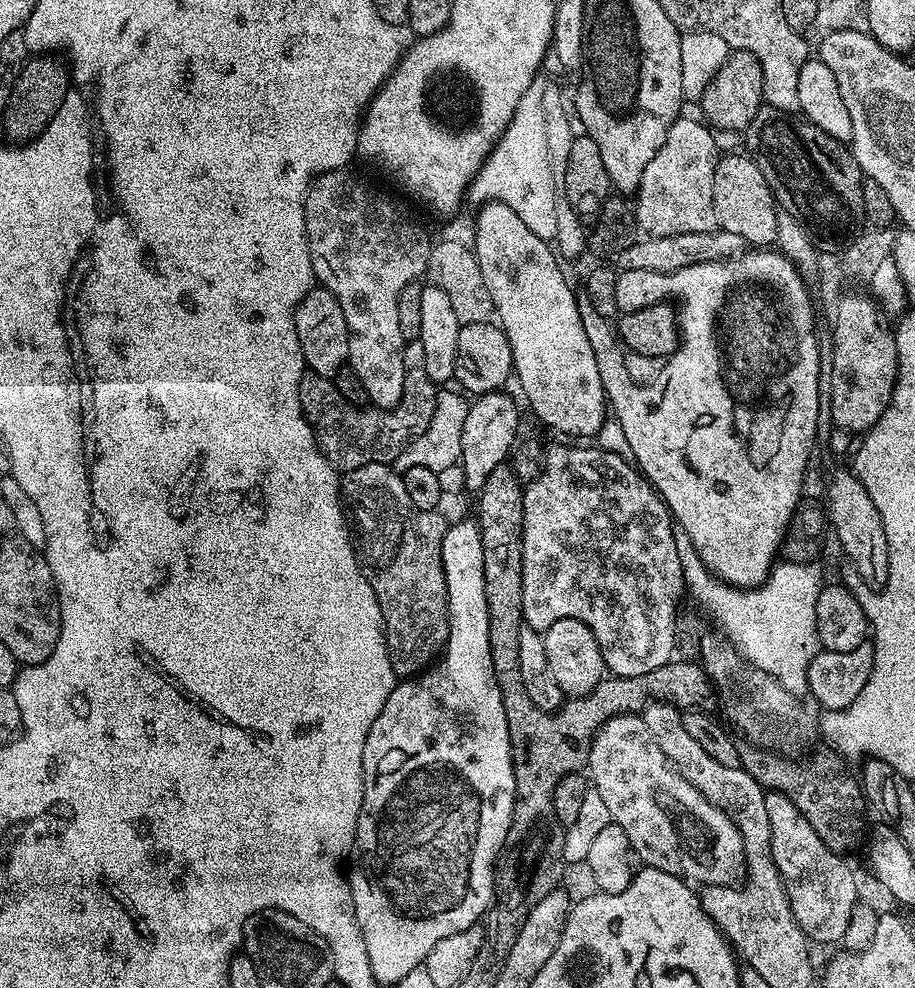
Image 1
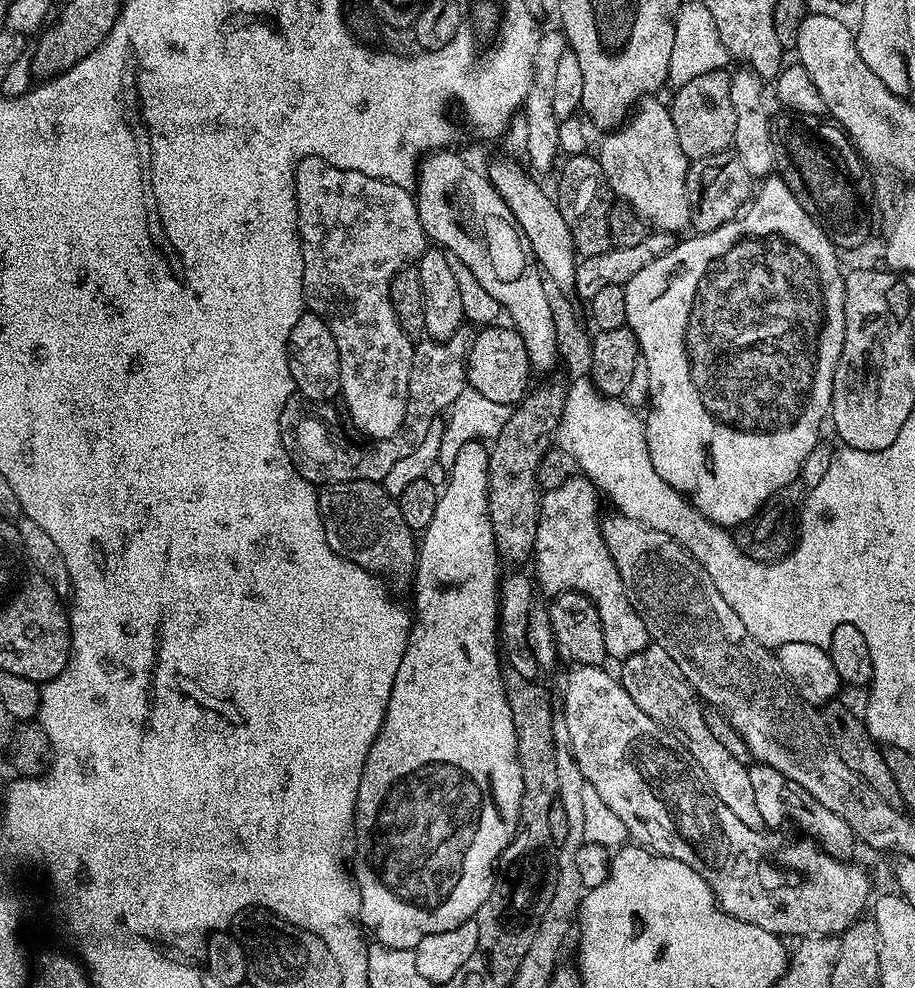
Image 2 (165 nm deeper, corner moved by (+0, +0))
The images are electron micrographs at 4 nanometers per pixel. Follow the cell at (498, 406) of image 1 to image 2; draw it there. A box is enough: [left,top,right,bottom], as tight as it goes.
[354,440,522,949]

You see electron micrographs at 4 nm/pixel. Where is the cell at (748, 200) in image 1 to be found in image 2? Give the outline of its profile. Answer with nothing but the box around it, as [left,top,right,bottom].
[686,150,754,233]

